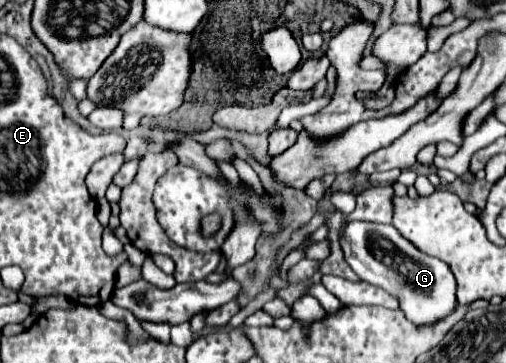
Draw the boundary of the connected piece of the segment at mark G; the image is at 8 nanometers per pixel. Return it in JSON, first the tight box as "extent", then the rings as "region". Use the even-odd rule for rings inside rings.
{"extent":[340,222,456,326],"region":[[[348,222],[340,246],[348,266],[360,280],[384,288],[400,302],[400,310],[414,326],[432,326],[450,316],[456,306],[456,278],[436,256],[426,256],[390,224]]]}

